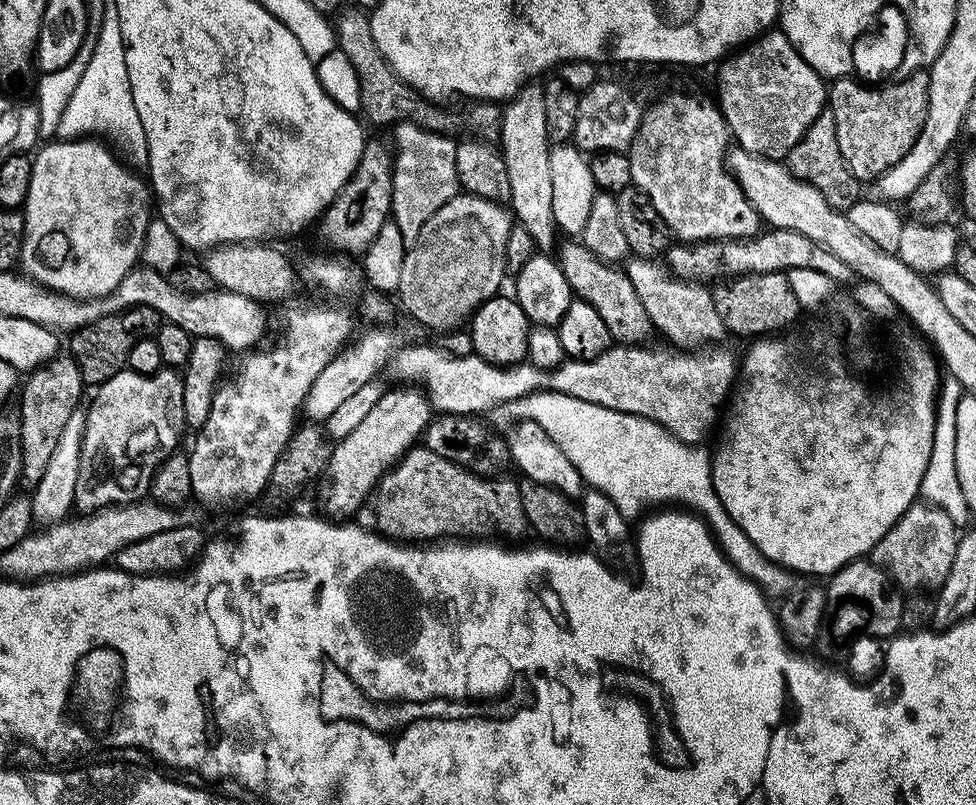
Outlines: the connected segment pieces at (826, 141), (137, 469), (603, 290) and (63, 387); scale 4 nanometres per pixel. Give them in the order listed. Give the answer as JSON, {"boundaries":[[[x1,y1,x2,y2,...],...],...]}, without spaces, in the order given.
{"boundaries":[[[830,110,814,118,810,130,806,130,794,150,790,150,786,157,786,167,802,182,814,186,814,190,818,190,818,194,822,194,822,198,826,198,826,202,830,202,830,206,840,212,847,213,848,208,862,198,862,182,852,173,850,166,846,166,846,158,842,158,842,150,838,150,838,130,834,126,834,114]],[[167,366,150,376,125,370,95,389,96,397,84,412,78,480,72,499,77,513,134,504,151,493,158,466,181,447,180,435,186,432,183,389,183,379]],[[579,242,561,243,559,245,558,259,562,274,566,274,566,282,570,282,572,294,575,299,590,302,594,310,598,310,602,322,606,322,606,330,610,330,613,341,617,345,638,344,643,345,648,335,653,335,654,329,650,322,650,314,642,306,638,294,634,291,627,271,615,264,602,262,586,246]],[[57,354,44,363,43,367,27,373,22,387,19,389,20,412,20,445,22,460,20,462,20,480,34,486,46,474,46,465,54,455,54,446,58,446,58,438,62,434,66,422,70,422,70,414,80,406,80,395,86,391,82,374,76,369,76,362,68,354]]]}

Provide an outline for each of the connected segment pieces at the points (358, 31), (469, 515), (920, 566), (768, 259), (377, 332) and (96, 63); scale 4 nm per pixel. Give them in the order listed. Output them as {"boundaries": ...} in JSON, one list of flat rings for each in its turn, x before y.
{"boundaries":[[[351,6,345,7,339,13,340,21,335,21,334,29,339,50,353,63,358,76,358,87,361,90,360,112,363,119,372,124,395,125,397,122,413,124,428,132,441,134,456,134,469,128,473,137,489,142,500,139,501,109,495,103,482,100,465,99,463,102,452,102,449,108,443,108,443,103,429,100,417,88,411,88,400,75,388,64,387,58,378,50,372,37,372,22,369,13,359,12]],[[413,446,411,450,404,453,403,458,401,458,393,468,389,468,388,473,381,478,379,484,377,484,374,489,374,504,376,500,375,531,397,542,444,542,449,538,496,538,499,537,496,536,499,532,504,536,520,536,523,532,527,533,529,531,528,519,522,510,520,486,515,479,513,481,504,479,508,478,480,476,476,472,471,472,468,468,463,468,454,462,450,462,446,458,442,458,442,454,434,454,434,450,423,446]],[[927,502,912,504,870,553,873,564,883,568,892,583,901,590,936,590,950,574,950,562,954,562,954,550,958,539,958,526,938,506]],[[774,227,743,240,702,240,694,245,673,243,666,253,666,267,678,279,693,282,724,282,729,278,750,274,788,273,791,268,818,270,818,274,826,274,826,278,830,278,836,286,848,286,854,280,850,266,846,266,846,262,841,262,831,250,826,250,826,246,806,238,806,234,798,234,798,230]],[[384,326,373,327,368,330,372,332,366,333,356,345,353,343,337,352,336,357,324,367,322,374,318,374,314,386,310,386,310,394,304,400,302,412,303,415,308,415,305,417,309,421,325,422,346,398,353,396,365,384,377,379,376,374,387,365,398,347,395,334,387,332,388,330]],[[118,30,102,32,90,51,90,62,78,80,62,118,58,118,56,136,62,140,103,138,129,165,147,165,146,130,142,130,142,118,134,105,130,76,126,69,124,39]]]}

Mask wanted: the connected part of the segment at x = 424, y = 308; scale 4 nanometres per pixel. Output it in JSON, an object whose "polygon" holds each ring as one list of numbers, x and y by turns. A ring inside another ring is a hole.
{"polygon":[[458,194,426,226,413,244,407,245,405,262,402,265,402,278,399,279,396,292,404,308,422,324,439,330,459,329,480,307,483,300,488,300,501,291,500,283,506,277,506,238,514,226,509,209,503,204,496,204,481,196]]}

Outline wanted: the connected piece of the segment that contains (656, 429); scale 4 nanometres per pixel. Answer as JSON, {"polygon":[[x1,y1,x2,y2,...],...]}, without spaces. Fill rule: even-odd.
{"polygon":[[545,390,523,396,520,400,511,401,506,411,516,416,512,418,538,422,538,426,542,426,542,430,546,430,546,434,558,442,566,458,574,462,585,485,606,494,606,498,618,506,629,522,643,517,657,506,683,506,702,517,731,564,745,578,753,580,765,594,779,598,792,591,793,573,765,558,754,542,750,542,742,526,738,526,738,522,726,514,714,490,712,462,707,447,683,444,653,420,610,410,573,396,563,396,560,392]]}

